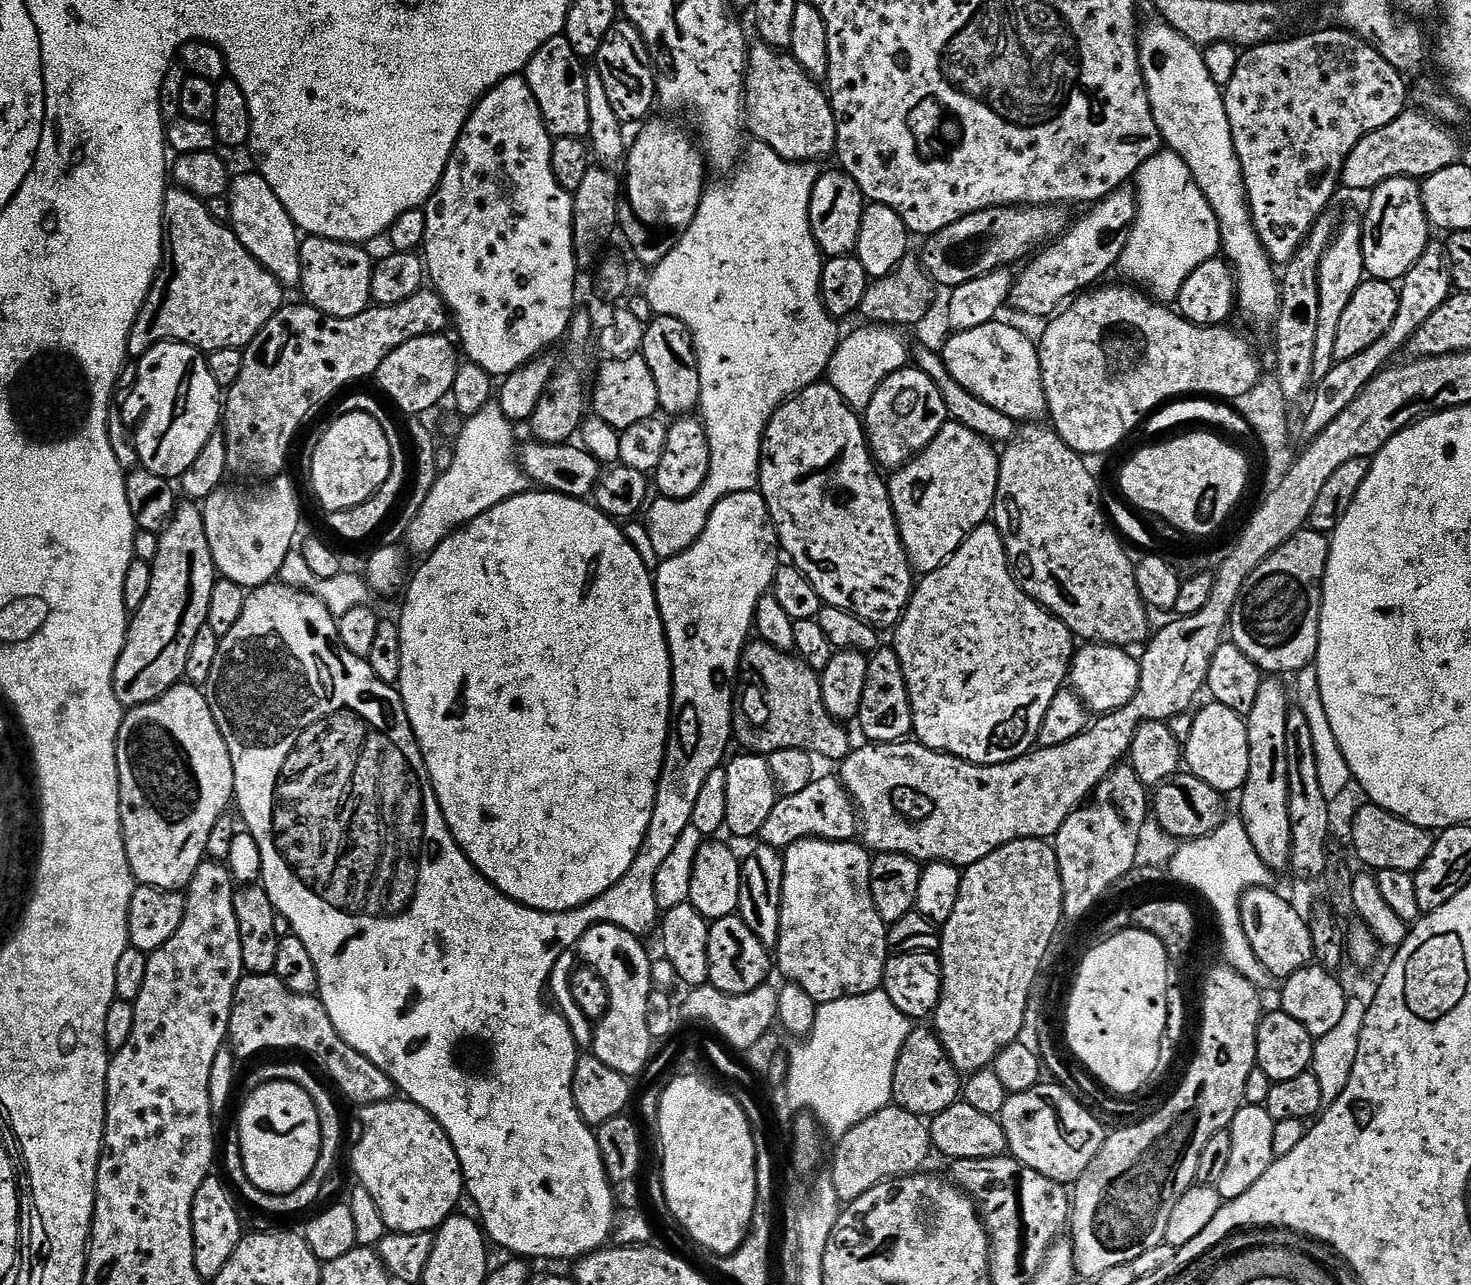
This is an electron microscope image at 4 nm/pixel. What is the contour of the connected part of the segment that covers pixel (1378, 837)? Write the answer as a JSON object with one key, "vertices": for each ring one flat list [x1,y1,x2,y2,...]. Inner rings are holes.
{"vertices":[[1367,802,1358,810,1353,820,1350,845,1356,856,1365,864,1368,870,1402,870,1415,874,1426,862,1432,849,1433,837,1427,831,1386,810,1382,810,1374,803]]}

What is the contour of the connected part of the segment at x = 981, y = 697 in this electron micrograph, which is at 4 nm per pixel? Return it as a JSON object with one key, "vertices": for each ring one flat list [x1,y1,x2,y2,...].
{"vertices":[[989,522,975,528,975,530,973,530,973,532,962,542,962,546,944,565,941,566,941,568,933,572,925,572,915,581,912,597,908,603,908,609,904,612,904,616,900,620,900,623,895,625,894,633,895,632,896,641,894,641,894,647,898,654,898,658,902,662,902,670,904,671,906,686,908,687,908,697,910,698,910,706,912,707,912,730,915,739,919,741,919,743,935,752,946,752,949,756,957,756,960,760,969,760,972,764,1005,764,1011,760,1017,760,1019,756,1025,756,1027,752,1033,751,1034,745,1037,743,1040,734,1040,727,1046,718,1046,710,1050,710,1050,702,1054,702,1054,694,1058,694,1065,687,1066,681,1069,679,1070,669,1072,667,1072,657,1074,655,1074,647,1072,648,1074,637,1072,631,1069,630,1059,618,1052,615,1047,608,1041,608,1040,603,1036,600,1031,600,1031,598,1020,589,1020,583,1013,578,1012,569,1008,566,1008,551,1004,549,1004,539,1000,537,1000,531,996,529,995,523]]}

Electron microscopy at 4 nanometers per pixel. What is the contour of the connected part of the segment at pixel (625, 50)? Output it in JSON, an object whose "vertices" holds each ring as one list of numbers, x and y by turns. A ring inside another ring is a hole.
{"vertices":[[617,22,610,34,606,34,594,57,594,70,602,78,602,86,606,86,606,95,610,97,610,106,614,106,614,114,618,114,620,121,649,119,648,111,658,104,656,73,646,42,633,24]]}

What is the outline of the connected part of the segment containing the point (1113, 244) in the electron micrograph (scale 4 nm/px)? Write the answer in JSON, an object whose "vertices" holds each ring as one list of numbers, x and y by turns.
{"vertices":[[1135,187,1115,188,1088,212,1057,244,1052,244,1032,266,1015,281,1011,307,1028,316,1051,317,1061,311,1081,290,1093,287,1111,268,1120,263,1120,255,1136,225,1138,192]]}

